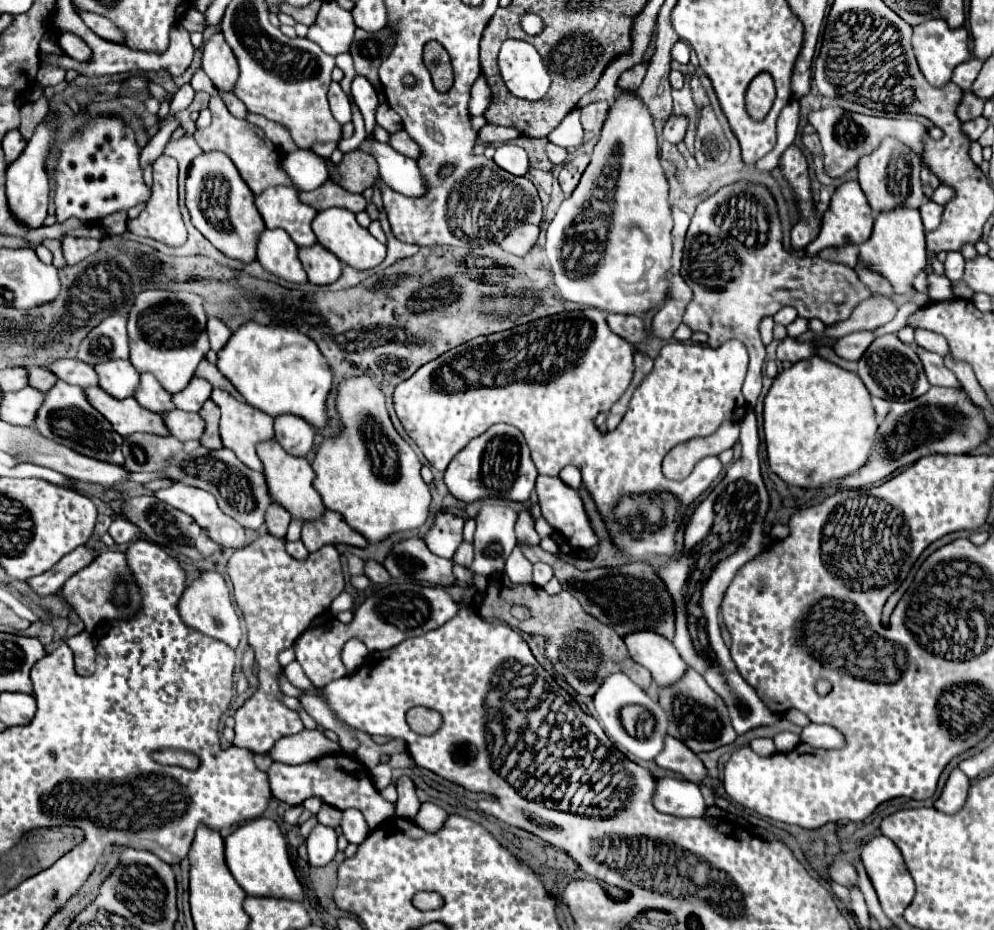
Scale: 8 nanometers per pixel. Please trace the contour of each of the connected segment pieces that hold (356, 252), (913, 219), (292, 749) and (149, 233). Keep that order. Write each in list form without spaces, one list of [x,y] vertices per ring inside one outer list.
[[[331,207],[331,209],[317,213],[317,217],[313,219],[313,231],[317,235],[317,241],[325,249],[329,249],[337,259],[341,259],[345,265],[349,265],[353,269],[373,269],[385,259],[385,245],[381,241],[377,241],[365,227],[359,227],[355,213],[351,213],[343,207],[341,209]]]
[[[891,211],[875,217],[873,235],[859,247],[859,263],[867,269],[883,275],[895,289],[895,293],[907,293],[913,287],[915,275],[925,269],[925,231],[919,211]]]
[[[303,729],[301,733],[283,737],[275,743],[273,751],[269,753],[273,761],[289,763],[289,765],[301,765],[307,761],[313,761],[321,755],[331,755],[331,753],[341,753],[341,747],[337,747],[333,741],[329,741],[323,733]]]
[[[161,155],[153,163],[153,193],[147,203],[147,207],[141,211],[139,217],[127,221],[127,229],[141,237],[157,239],[169,247],[181,247],[187,241],[187,229],[179,211],[179,199],[177,199],[177,163],[175,159]]]

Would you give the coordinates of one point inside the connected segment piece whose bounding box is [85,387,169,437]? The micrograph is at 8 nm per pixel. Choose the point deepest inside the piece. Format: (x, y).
(127, 416)

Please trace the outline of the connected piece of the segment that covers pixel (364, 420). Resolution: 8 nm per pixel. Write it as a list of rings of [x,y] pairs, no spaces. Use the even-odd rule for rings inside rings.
[[[353,377],[341,381],[337,395],[337,409],[341,415],[343,431],[335,439],[325,439],[313,461],[313,471],[315,471],[313,487],[319,491],[325,507],[341,513],[347,525],[359,531],[369,543],[381,543],[393,533],[413,531],[423,527],[425,521],[429,519],[429,507],[431,507],[429,485],[419,475],[421,463],[415,451],[395,431],[385,409],[385,397],[375,385],[375,381],[371,377]]]

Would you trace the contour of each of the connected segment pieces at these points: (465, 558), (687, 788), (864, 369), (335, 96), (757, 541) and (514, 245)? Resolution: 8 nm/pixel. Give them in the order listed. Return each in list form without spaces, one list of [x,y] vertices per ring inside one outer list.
[[[463,543],[463,545],[459,547],[459,551],[453,555],[453,561],[455,561],[457,565],[471,567],[471,563],[473,563],[473,545]]]
[[[675,777],[659,779],[653,803],[659,811],[675,817],[701,817],[703,811],[707,811],[699,785]]]
[[[883,335],[877,337],[869,349],[863,353],[863,357],[857,363],[857,375],[869,389],[873,397],[881,397],[887,401],[911,401],[923,393],[929,391],[929,381],[925,377],[923,365],[919,357],[915,355],[913,347],[907,343],[901,343],[897,335]]]
[[[331,83],[329,85],[329,105],[331,105],[331,113],[333,113],[333,117],[341,123],[341,125],[345,125],[345,123],[349,123],[351,121],[351,105],[349,105],[349,97],[343,93],[343,89],[341,89],[341,85],[339,83]]]
[[[749,411],[741,421],[739,441],[743,445],[743,457],[727,469],[725,479],[691,515],[691,521],[685,529],[685,557],[669,563],[665,569],[659,569],[659,575],[663,575],[663,581],[675,599],[675,649],[679,651],[681,659],[695,669],[725,701],[733,729],[737,733],[747,733],[755,727],[773,725],[779,719],[763,705],[763,701],[757,699],[755,689],[739,675],[719,633],[719,605],[723,595],[735,573],[761,551],[761,545],[767,537],[763,523],[769,511],[769,493],[765,489],[757,457],[759,431],[753,411]]]
[[[521,225],[515,231],[511,231],[511,235],[507,235],[501,241],[501,247],[513,255],[527,255],[531,251],[531,247],[537,243],[539,237],[539,227],[537,225]]]

